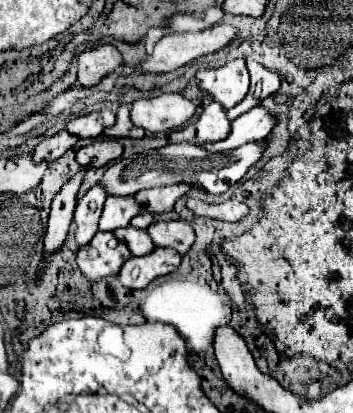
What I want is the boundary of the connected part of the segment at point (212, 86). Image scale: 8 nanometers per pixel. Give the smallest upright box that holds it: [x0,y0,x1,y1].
[197,59,249,109]

